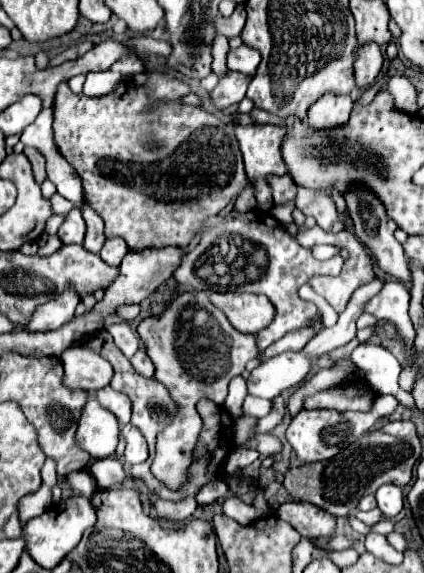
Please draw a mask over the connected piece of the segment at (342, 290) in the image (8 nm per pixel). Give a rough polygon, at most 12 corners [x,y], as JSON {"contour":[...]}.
{"contour":[[319,226],[299,232],[303,246],[337,244],[349,252],[339,276],[317,276],[315,292],[343,312],[375,276],[371,256],[351,232]]}

